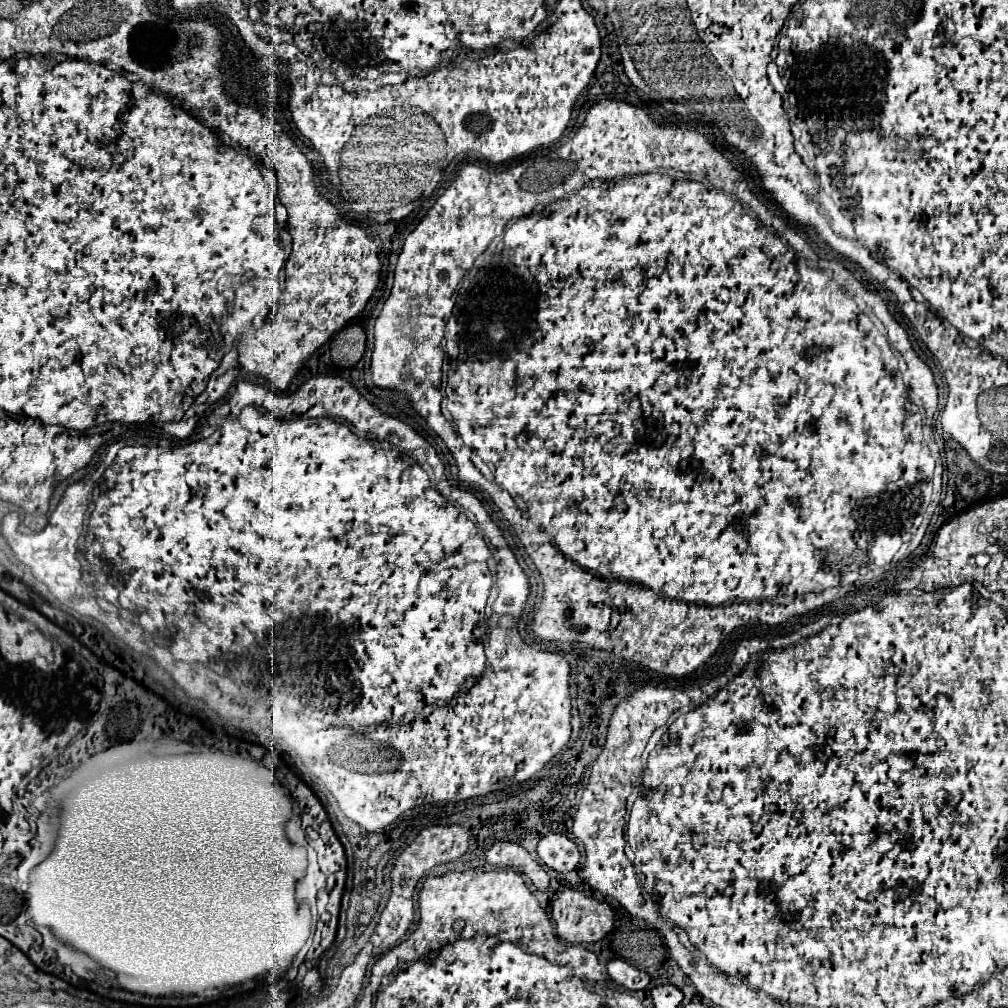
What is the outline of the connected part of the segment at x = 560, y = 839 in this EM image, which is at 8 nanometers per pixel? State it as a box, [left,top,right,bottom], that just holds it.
[537,833,581,873]

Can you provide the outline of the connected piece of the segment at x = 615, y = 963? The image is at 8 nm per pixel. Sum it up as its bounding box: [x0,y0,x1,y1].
[607,959,651,991]

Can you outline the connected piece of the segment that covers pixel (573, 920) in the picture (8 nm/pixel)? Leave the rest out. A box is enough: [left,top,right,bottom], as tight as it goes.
[553,889,613,943]

